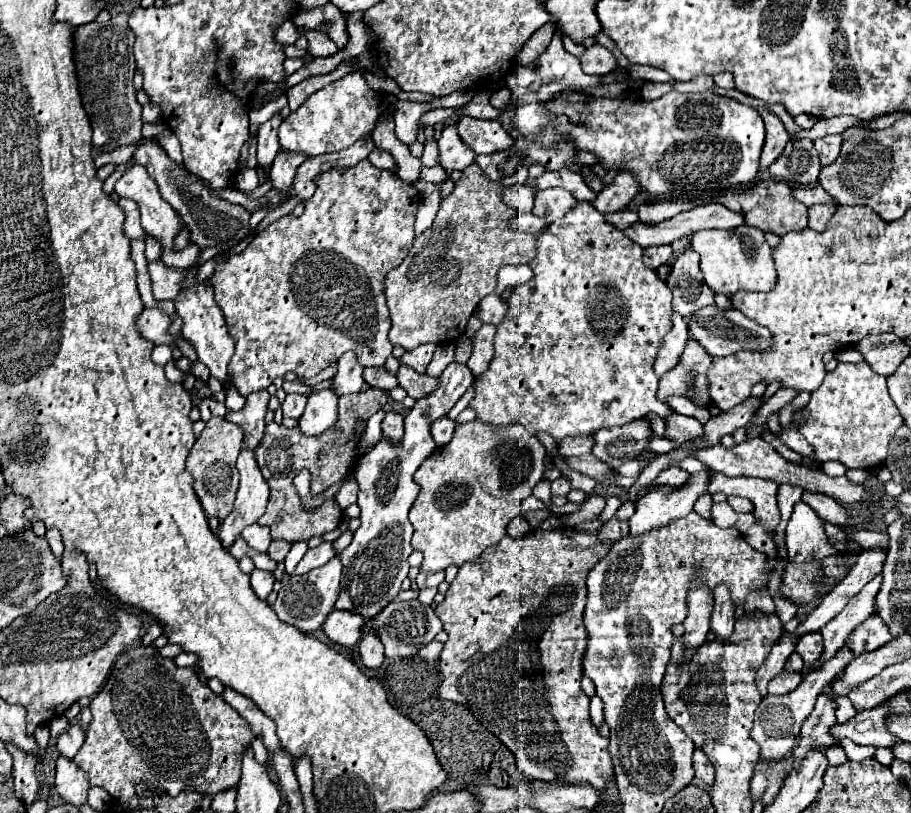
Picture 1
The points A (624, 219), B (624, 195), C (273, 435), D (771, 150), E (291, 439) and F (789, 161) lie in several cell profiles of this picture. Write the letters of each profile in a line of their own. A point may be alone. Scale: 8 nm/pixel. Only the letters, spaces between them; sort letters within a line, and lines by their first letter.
A
B
C E
D
F

